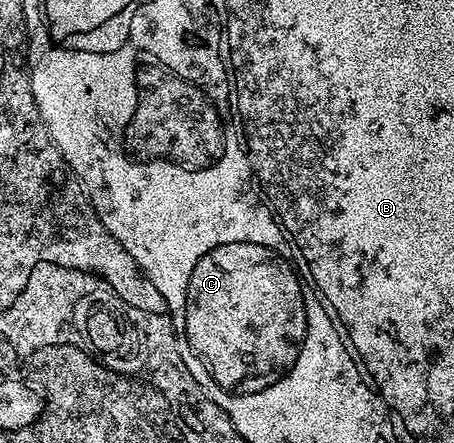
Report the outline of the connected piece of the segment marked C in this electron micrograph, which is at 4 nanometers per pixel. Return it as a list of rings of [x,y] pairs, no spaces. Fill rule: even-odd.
[[[229,238],[229,242],[217,242],[217,246],[209,246],[209,250],[201,250],[197,258],[193,258],[193,266],[189,266],[189,278],[185,278],[185,302],[181,302],[181,326],[177,329],[179,346],[189,346],[189,354],[201,362],[201,370],[205,370],[205,378],[221,390],[221,394],[229,394],[229,398],[257,398],[257,394],[265,394],[265,390],[273,390],[273,386],[281,386],[293,370],[297,370],[297,362],[301,362],[301,354],[305,354],[305,342],[309,342],[309,294],[305,294],[305,274],[301,274],[301,266],[285,254],[285,250],[277,250],[277,246],[269,246],[269,242],[253,242],[253,238]]]

